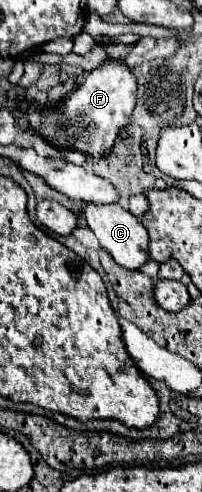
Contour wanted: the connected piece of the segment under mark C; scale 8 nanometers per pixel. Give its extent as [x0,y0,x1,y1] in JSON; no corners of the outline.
[84,203,148,269]

